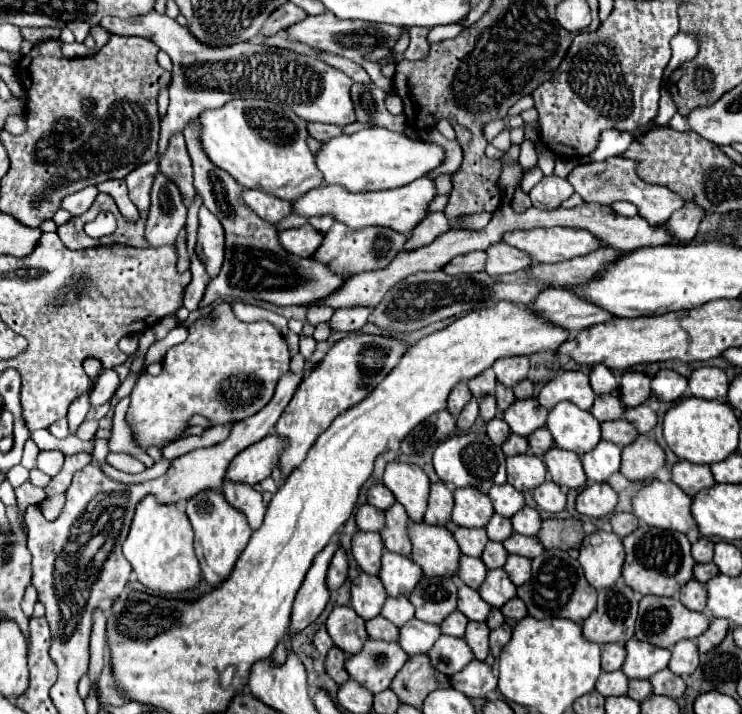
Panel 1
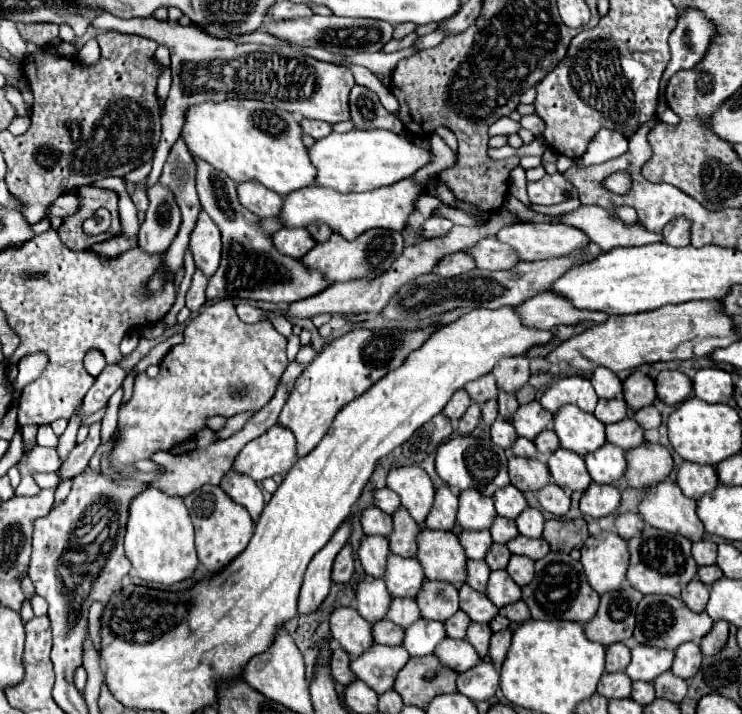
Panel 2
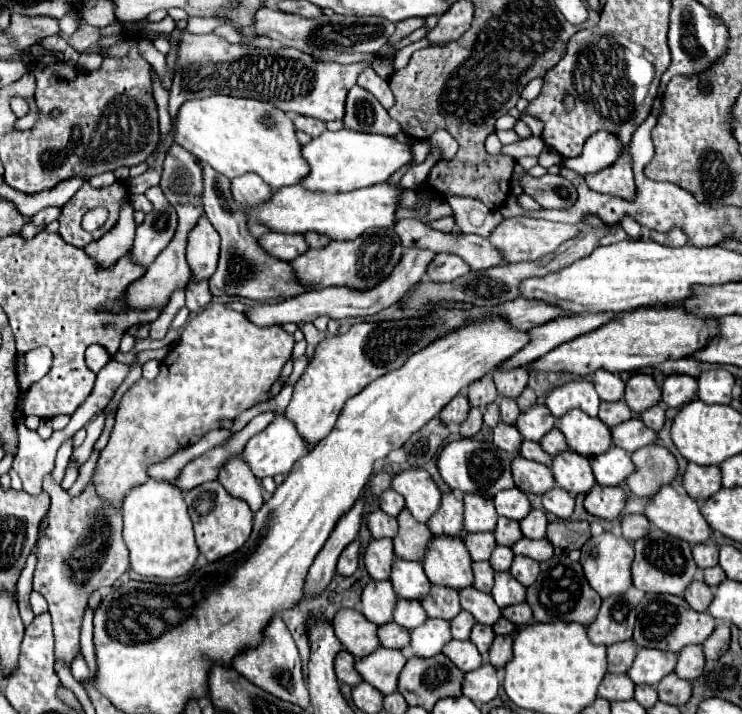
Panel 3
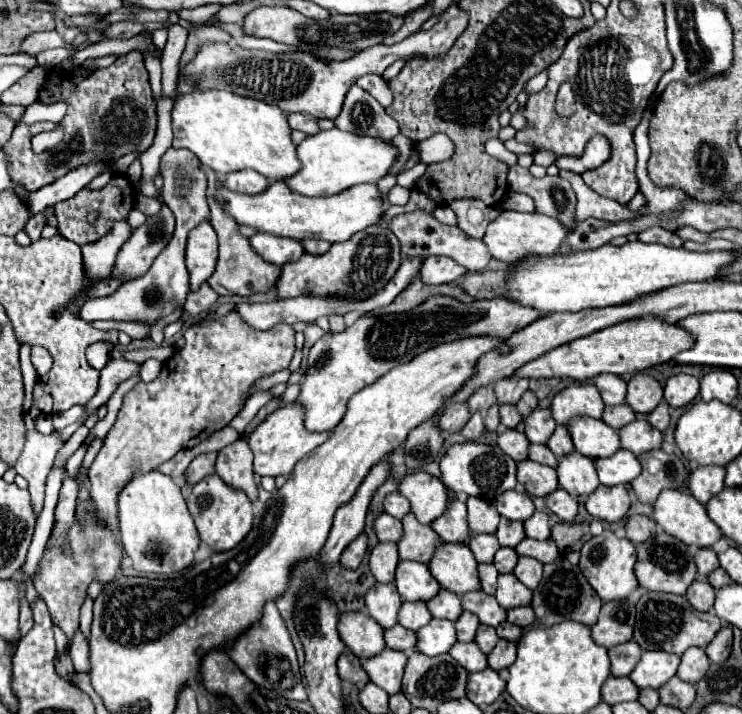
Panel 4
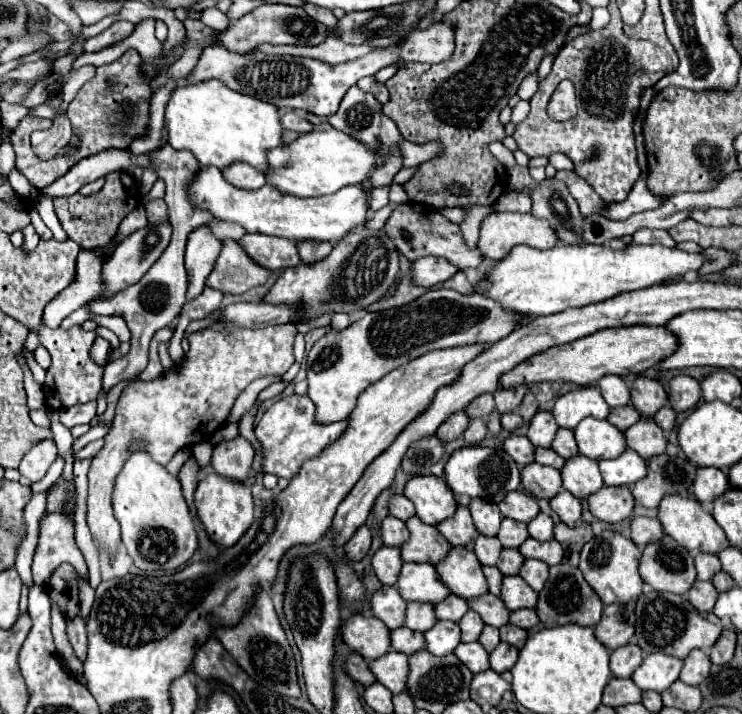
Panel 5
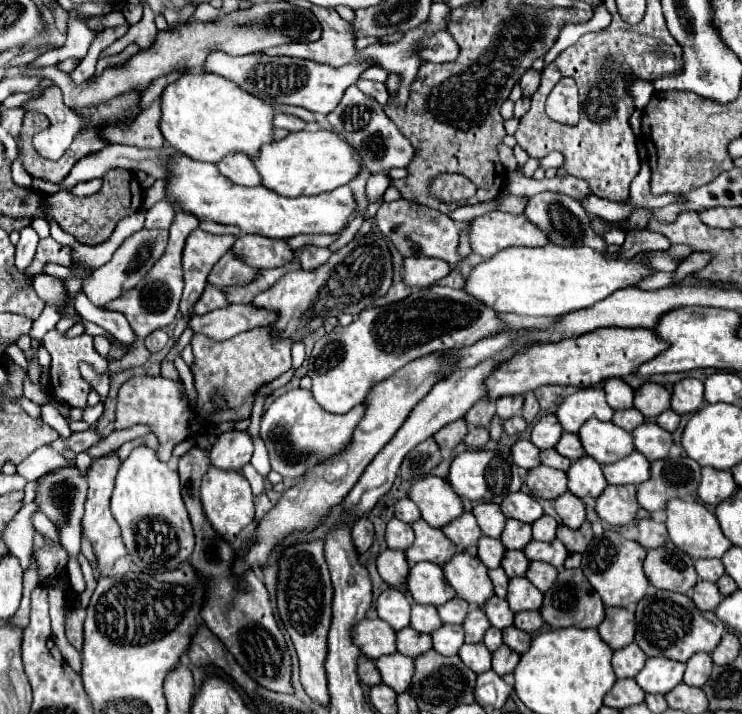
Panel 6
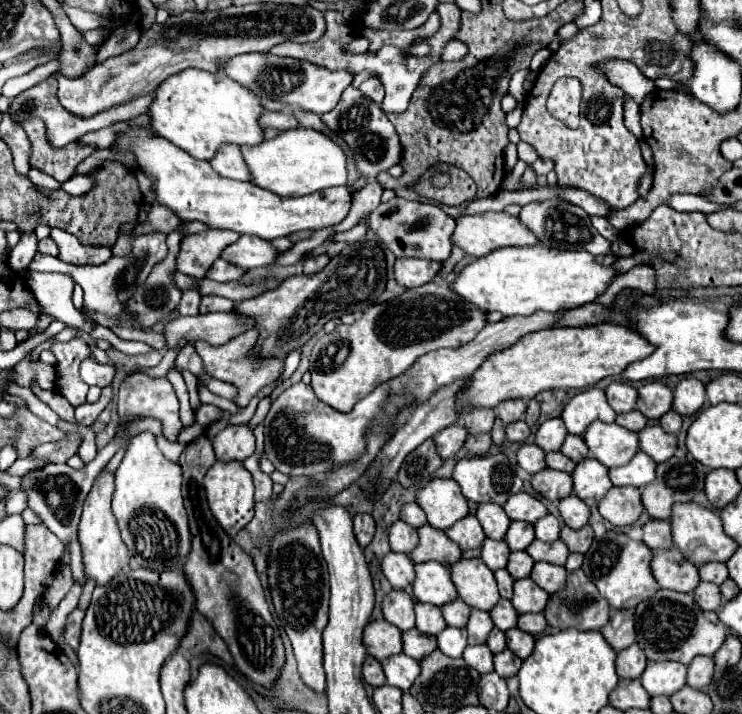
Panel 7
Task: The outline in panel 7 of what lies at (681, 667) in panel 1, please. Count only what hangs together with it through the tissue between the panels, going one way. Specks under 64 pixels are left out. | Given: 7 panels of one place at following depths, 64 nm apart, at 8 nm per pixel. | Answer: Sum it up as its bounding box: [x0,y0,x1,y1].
[686,656,714,690]

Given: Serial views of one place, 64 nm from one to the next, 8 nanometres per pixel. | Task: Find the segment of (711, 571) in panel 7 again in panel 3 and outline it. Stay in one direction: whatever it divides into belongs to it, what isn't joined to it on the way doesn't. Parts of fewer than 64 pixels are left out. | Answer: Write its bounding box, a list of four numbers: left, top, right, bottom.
[692,544,718,568]

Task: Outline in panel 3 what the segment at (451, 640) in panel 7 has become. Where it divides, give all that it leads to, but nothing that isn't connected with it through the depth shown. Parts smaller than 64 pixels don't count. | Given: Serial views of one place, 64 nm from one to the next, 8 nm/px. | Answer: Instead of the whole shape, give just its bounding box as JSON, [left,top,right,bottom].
[410,618,452,658]

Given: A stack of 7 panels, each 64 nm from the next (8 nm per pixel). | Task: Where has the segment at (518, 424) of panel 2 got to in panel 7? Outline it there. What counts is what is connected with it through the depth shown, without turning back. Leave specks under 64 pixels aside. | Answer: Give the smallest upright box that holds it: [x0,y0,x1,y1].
[534,418,566,452]

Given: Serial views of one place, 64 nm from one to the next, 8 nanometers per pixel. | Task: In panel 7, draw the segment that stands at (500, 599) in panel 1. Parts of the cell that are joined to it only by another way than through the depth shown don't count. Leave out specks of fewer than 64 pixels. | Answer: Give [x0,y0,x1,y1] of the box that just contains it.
[512,578,548,614]

